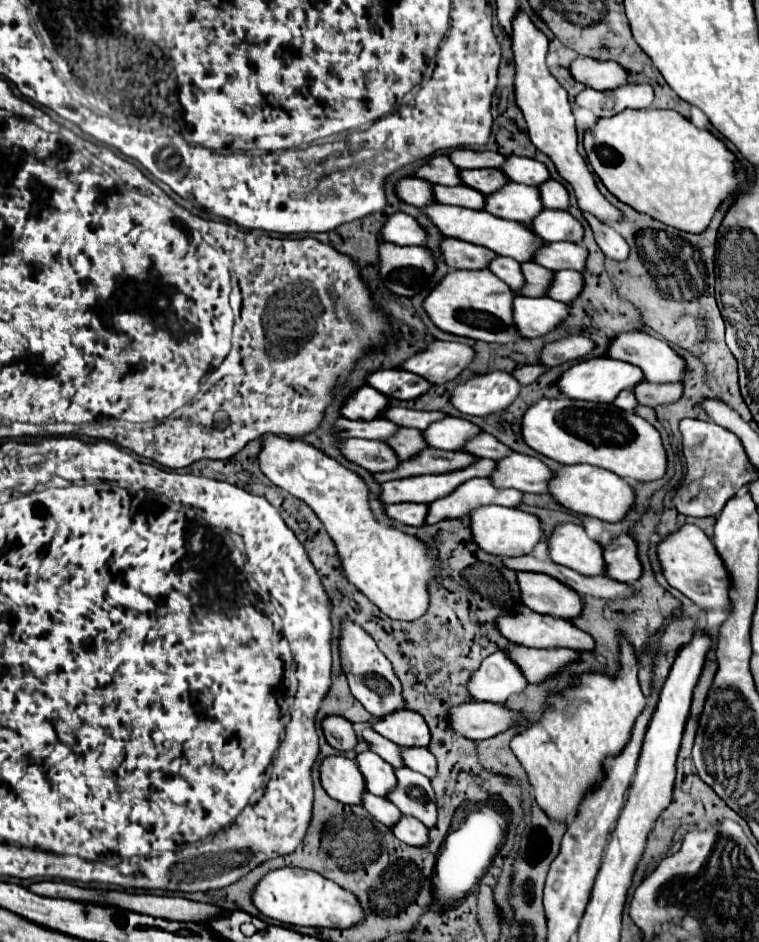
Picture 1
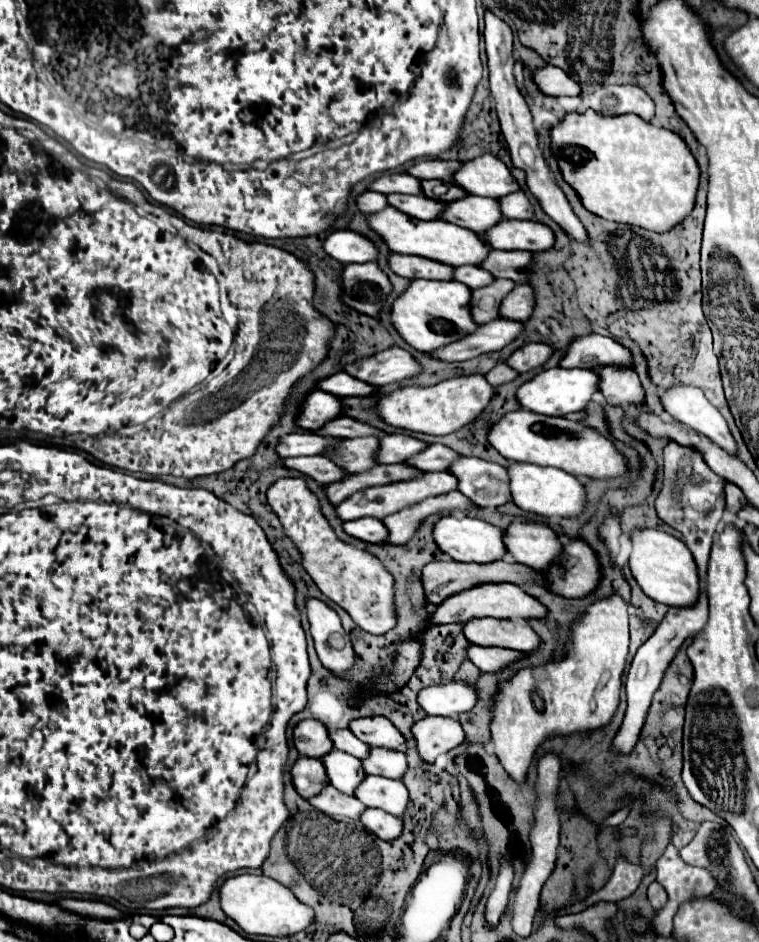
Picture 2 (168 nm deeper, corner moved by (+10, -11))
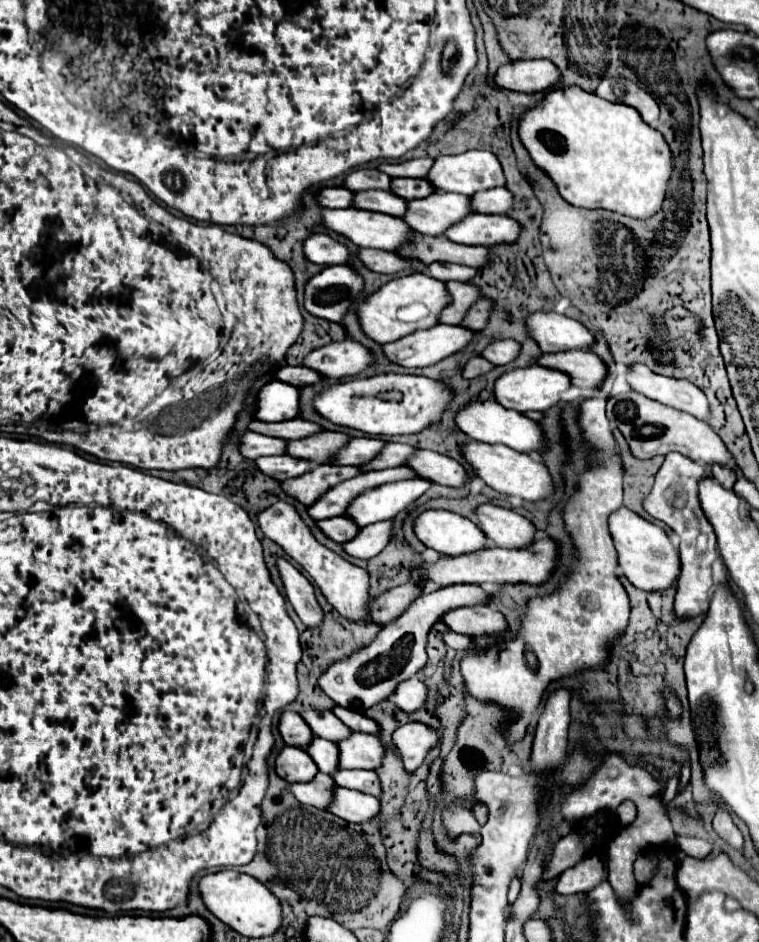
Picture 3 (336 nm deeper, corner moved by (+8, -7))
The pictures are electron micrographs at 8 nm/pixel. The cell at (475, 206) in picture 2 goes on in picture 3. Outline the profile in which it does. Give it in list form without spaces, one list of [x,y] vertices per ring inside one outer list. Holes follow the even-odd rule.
[[[433,192],[427,198],[407,202],[407,212],[401,216],[401,220],[417,232],[441,236],[449,224],[455,224],[467,214],[471,214],[467,196]]]

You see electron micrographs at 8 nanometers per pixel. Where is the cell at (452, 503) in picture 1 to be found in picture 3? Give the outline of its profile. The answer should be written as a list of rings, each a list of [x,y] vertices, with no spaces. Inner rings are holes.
[[[391,520],[381,524],[369,524],[369,528],[361,528],[359,534],[343,544],[343,550],[355,558],[373,558],[377,556],[391,538]]]

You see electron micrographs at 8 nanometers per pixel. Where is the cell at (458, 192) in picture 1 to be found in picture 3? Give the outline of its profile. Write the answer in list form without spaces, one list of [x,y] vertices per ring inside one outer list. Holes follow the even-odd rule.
[[[363,190],[353,194],[353,208],[381,212],[389,216],[403,216],[407,202],[399,196],[393,196],[389,190]]]

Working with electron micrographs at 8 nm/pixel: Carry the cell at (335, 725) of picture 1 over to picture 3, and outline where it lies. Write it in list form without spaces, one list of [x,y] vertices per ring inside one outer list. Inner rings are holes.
[[[283,712],[281,714],[279,734],[281,734],[285,744],[299,746],[299,748],[305,748],[305,744],[309,744],[309,740],[313,740],[313,734],[309,732],[309,726],[295,712]]]

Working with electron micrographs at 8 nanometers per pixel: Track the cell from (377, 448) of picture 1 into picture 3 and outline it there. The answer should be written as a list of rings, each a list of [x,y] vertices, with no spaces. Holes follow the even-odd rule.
[[[263,456],[255,460],[255,466],[267,474],[273,476],[275,480],[287,480],[287,478],[295,478],[301,476],[305,472],[309,472],[309,468],[313,468],[313,462],[309,460],[293,460],[291,456]]]

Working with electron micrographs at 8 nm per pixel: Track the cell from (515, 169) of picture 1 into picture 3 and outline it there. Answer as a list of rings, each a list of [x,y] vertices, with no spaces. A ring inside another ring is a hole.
[[[469,150],[457,156],[439,156],[433,162],[433,168],[425,176],[425,180],[437,190],[437,192],[457,192],[471,196],[479,190],[489,190],[495,186],[505,186],[505,176],[501,172],[501,164],[493,152],[485,150]]]

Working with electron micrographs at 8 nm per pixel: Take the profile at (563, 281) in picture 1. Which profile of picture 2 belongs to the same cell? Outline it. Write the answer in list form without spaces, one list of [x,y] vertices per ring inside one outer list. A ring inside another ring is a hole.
[[[515,286],[515,292],[511,296],[503,298],[501,304],[501,314],[511,320],[527,320],[531,318],[535,310],[535,290],[531,286]]]

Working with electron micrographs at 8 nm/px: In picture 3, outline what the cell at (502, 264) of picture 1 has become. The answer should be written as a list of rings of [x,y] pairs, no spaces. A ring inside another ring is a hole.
[[[437,262],[429,266],[431,276],[435,280],[441,282],[449,282],[449,280],[459,280],[459,282],[467,282],[473,278],[473,268],[463,266],[463,264],[451,264],[451,262]]]

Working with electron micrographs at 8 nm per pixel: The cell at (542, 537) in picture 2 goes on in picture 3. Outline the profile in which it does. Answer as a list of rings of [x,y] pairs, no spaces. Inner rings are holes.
[[[489,502],[475,508],[475,524],[501,548],[525,548],[535,540],[535,526],[527,518]]]

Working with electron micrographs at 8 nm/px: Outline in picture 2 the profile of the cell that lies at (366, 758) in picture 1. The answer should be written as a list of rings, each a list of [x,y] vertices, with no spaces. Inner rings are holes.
[[[331,750],[327,756],[323,756],[323,764],[325,764],[325,770],[327,770],[327,776],[329,776],[329,782],[353,796],[355,794],[355,788],[363,782],[363,778],[367,776],[361,762],[345,752],[339,752],[339,750]]]

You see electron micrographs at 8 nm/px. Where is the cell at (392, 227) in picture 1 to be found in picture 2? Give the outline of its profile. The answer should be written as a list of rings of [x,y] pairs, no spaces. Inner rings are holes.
[[[337,230],[325,240],[327,254],[335,260],[343,260],[343,264],[351,262],[371,262],[377,260],[379,248],[363,234],[353,230]]]

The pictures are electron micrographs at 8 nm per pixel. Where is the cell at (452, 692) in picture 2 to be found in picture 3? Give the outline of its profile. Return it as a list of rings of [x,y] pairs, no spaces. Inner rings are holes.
[[[413,676],[413,678],[401,682],[387,700],[391,700],[391,702],[393,702],[397,708],[401,708],[403,712],[413,712],[413,710],[417,710],[419,706],[423,706],[425,696],[427,696],[425,684]]]

